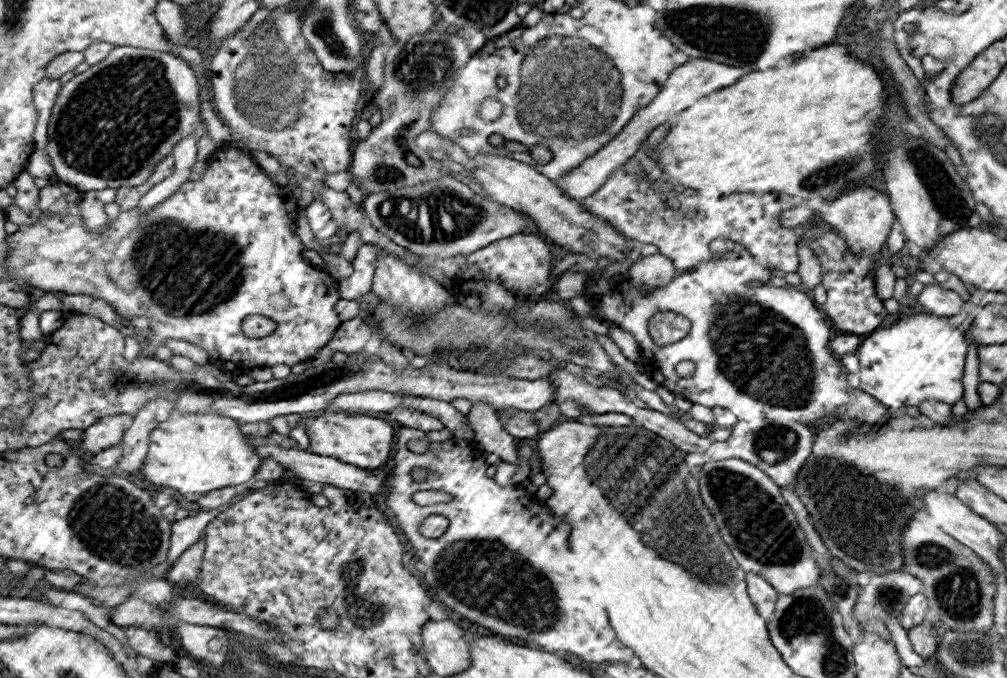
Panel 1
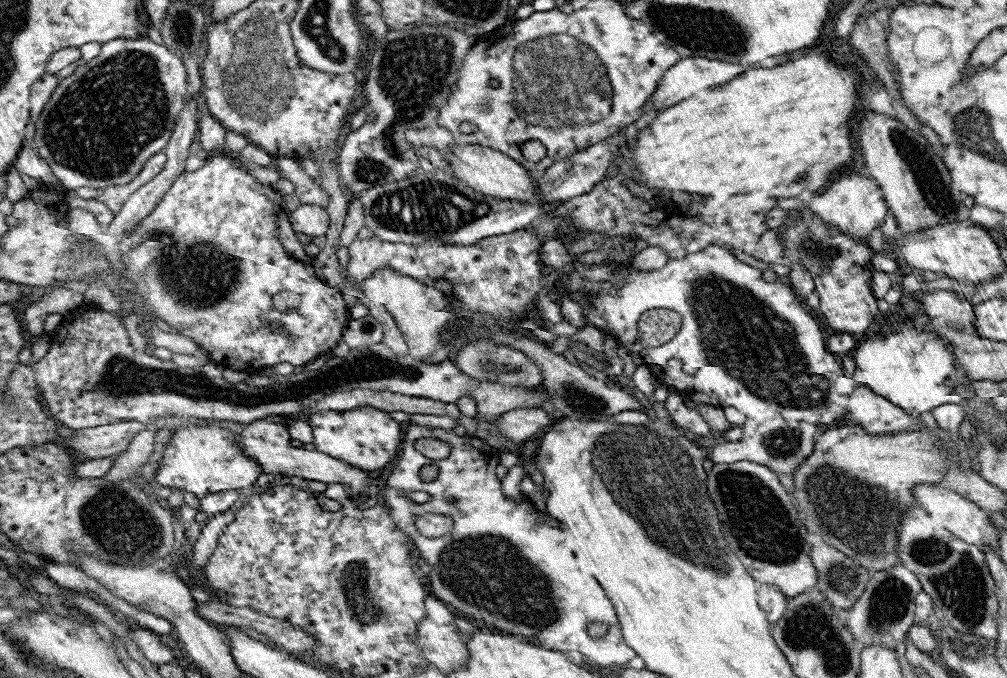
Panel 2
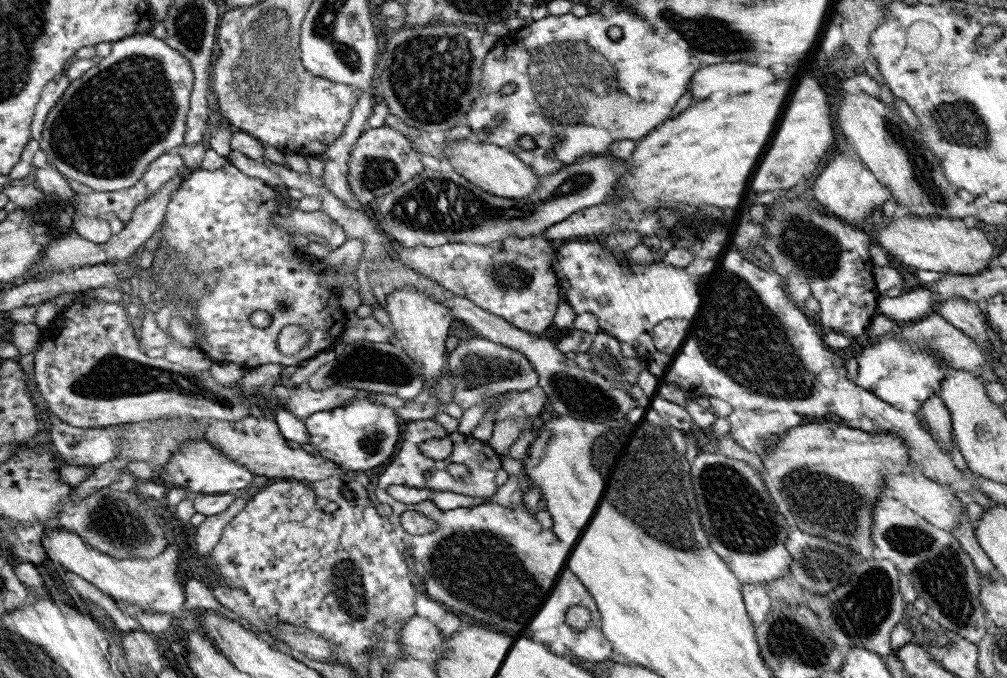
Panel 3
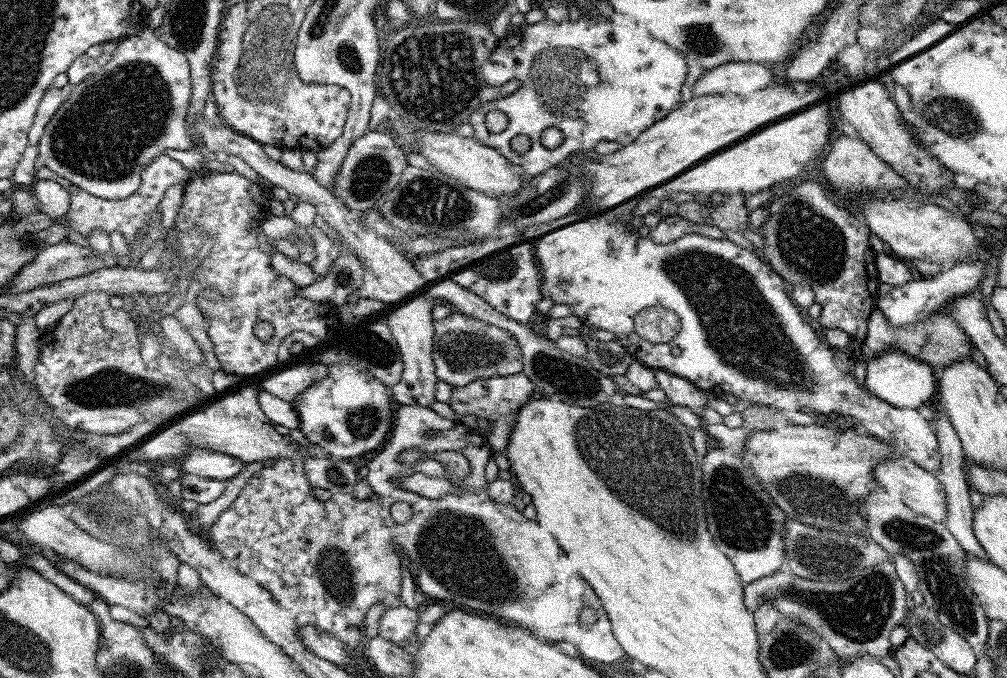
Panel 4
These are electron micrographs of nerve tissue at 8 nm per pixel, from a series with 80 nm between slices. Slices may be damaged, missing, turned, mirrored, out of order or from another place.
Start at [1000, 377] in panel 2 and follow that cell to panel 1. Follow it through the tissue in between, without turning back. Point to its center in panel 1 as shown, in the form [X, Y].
[996, 362]

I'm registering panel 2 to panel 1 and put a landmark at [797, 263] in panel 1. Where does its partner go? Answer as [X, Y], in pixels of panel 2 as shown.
[789, 262]

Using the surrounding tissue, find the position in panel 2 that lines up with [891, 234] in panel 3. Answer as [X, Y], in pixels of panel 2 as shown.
[891, 237]

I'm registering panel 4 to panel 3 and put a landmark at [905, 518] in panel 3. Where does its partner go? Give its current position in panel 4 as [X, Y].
[910, 519]

